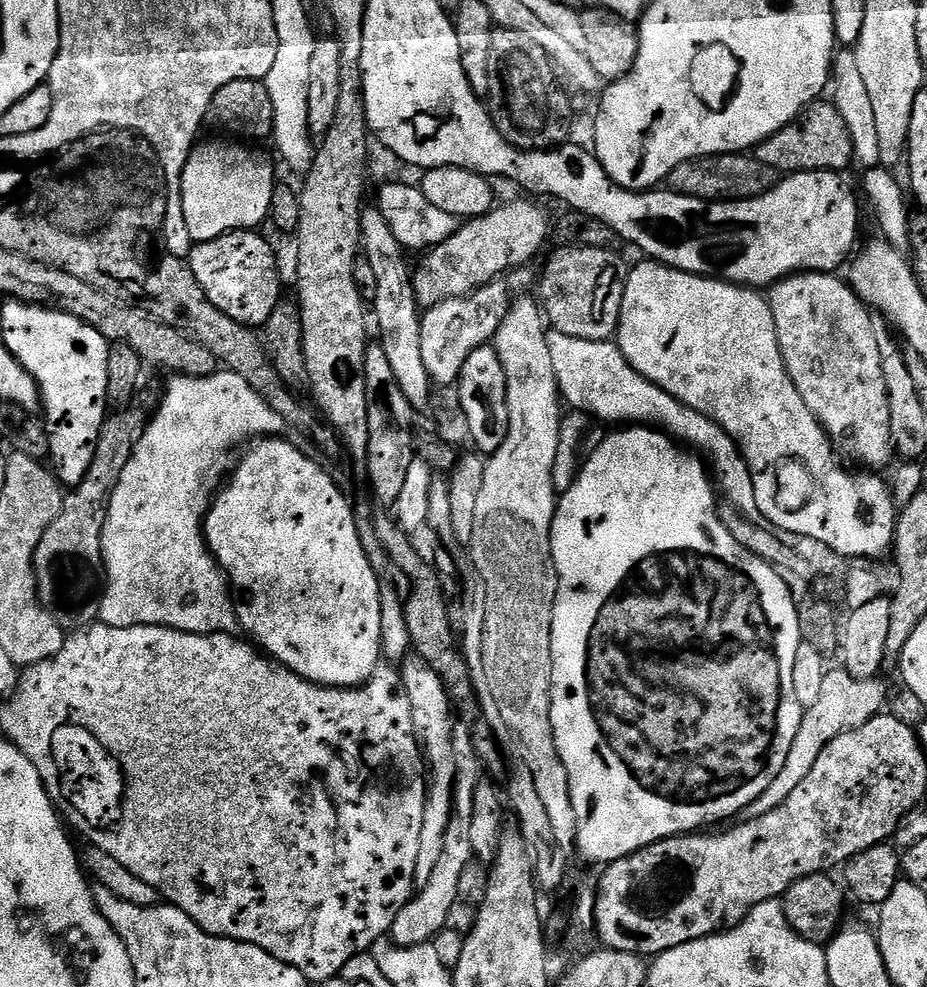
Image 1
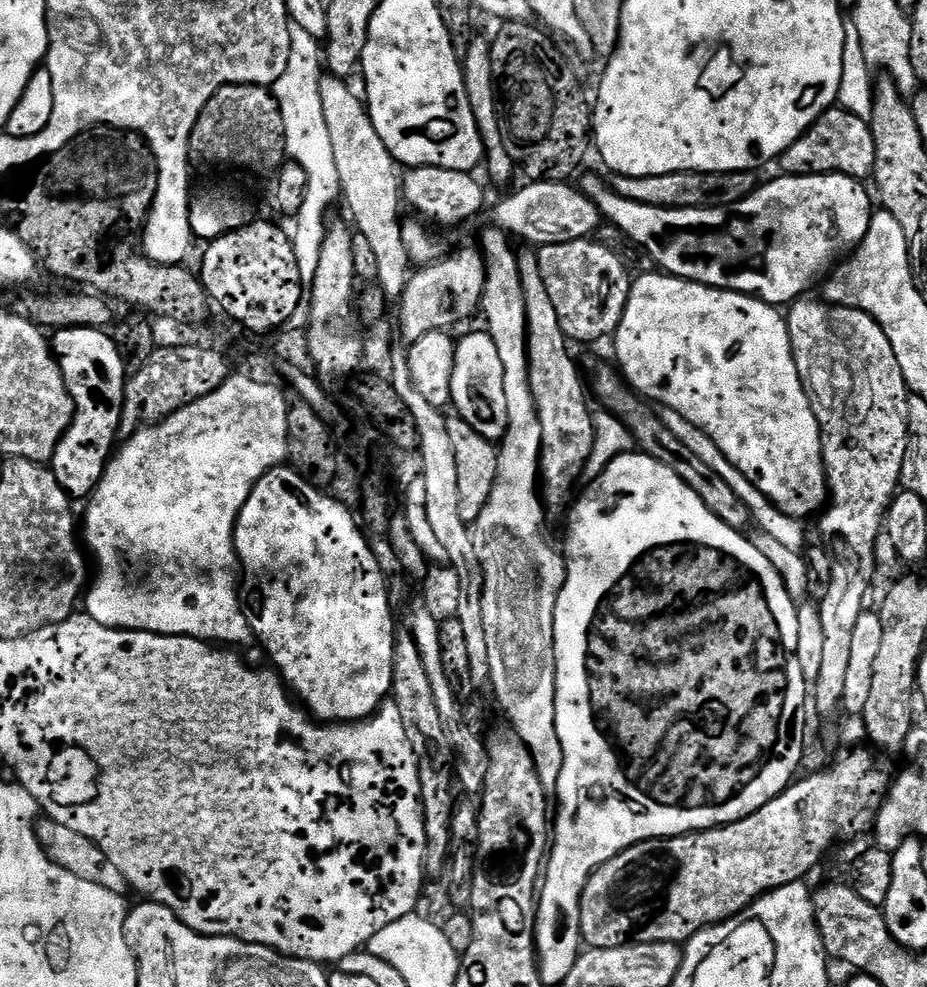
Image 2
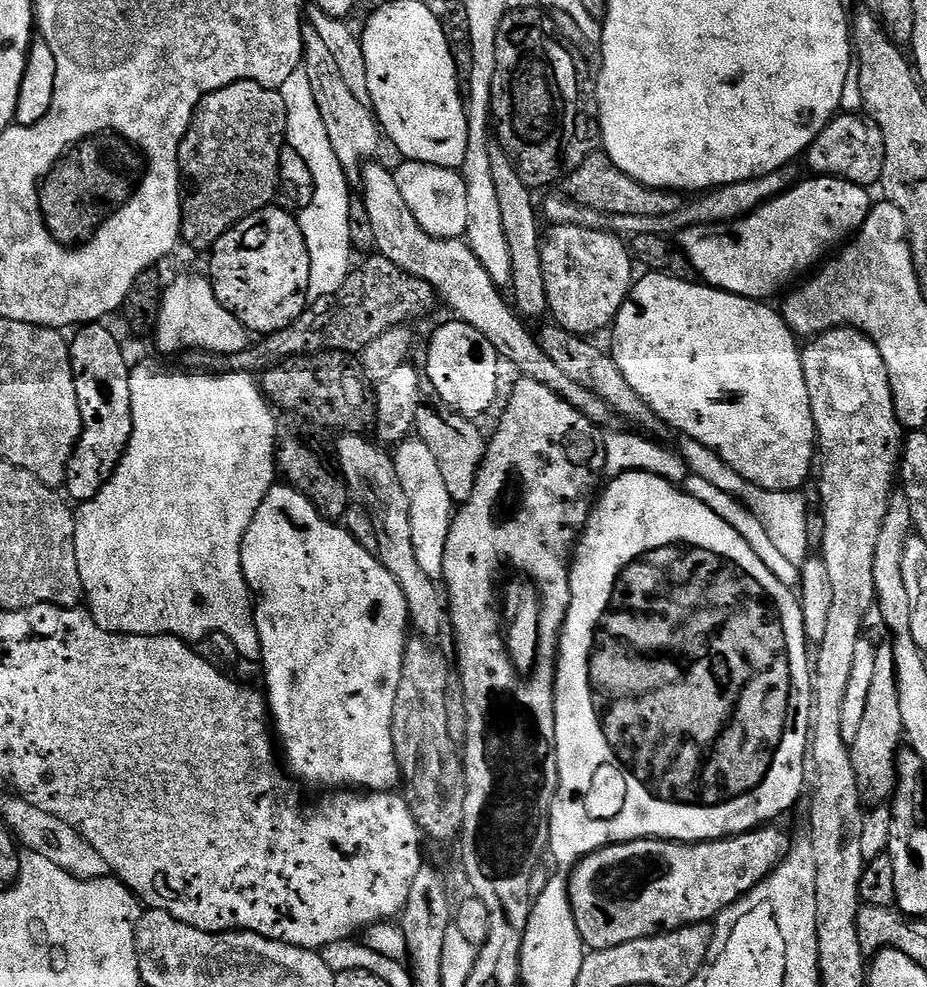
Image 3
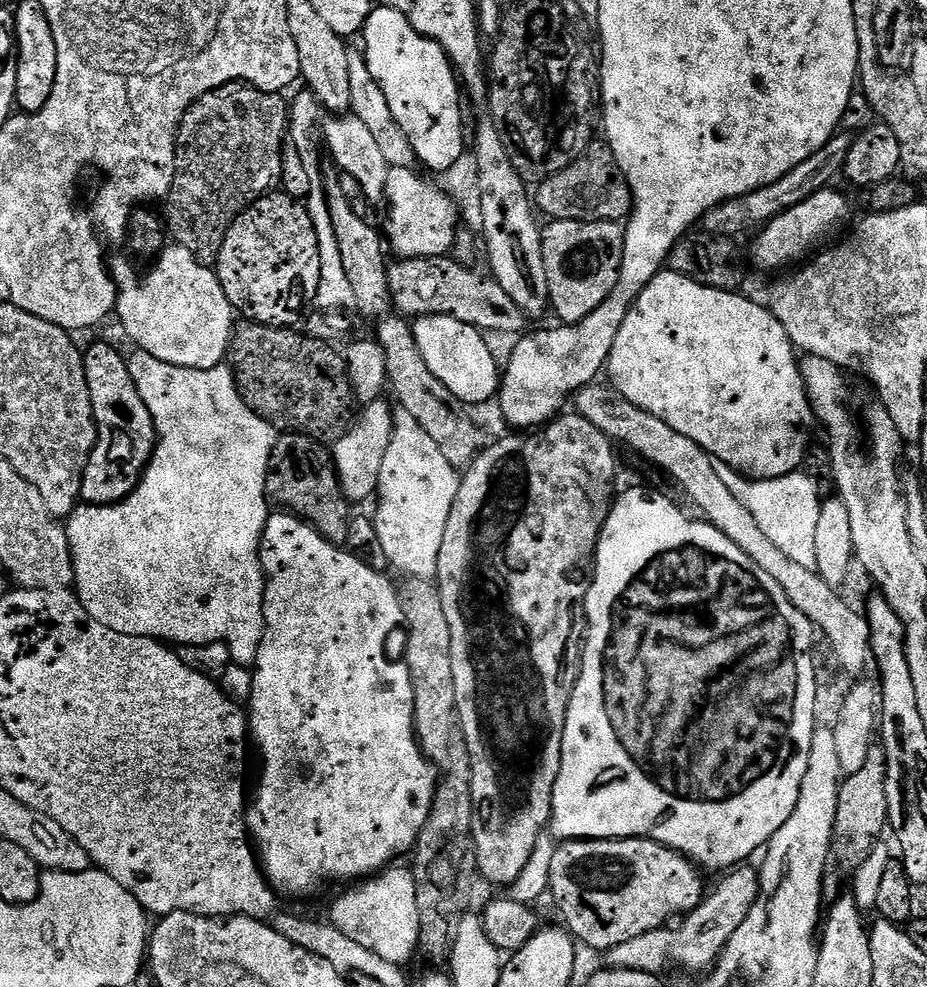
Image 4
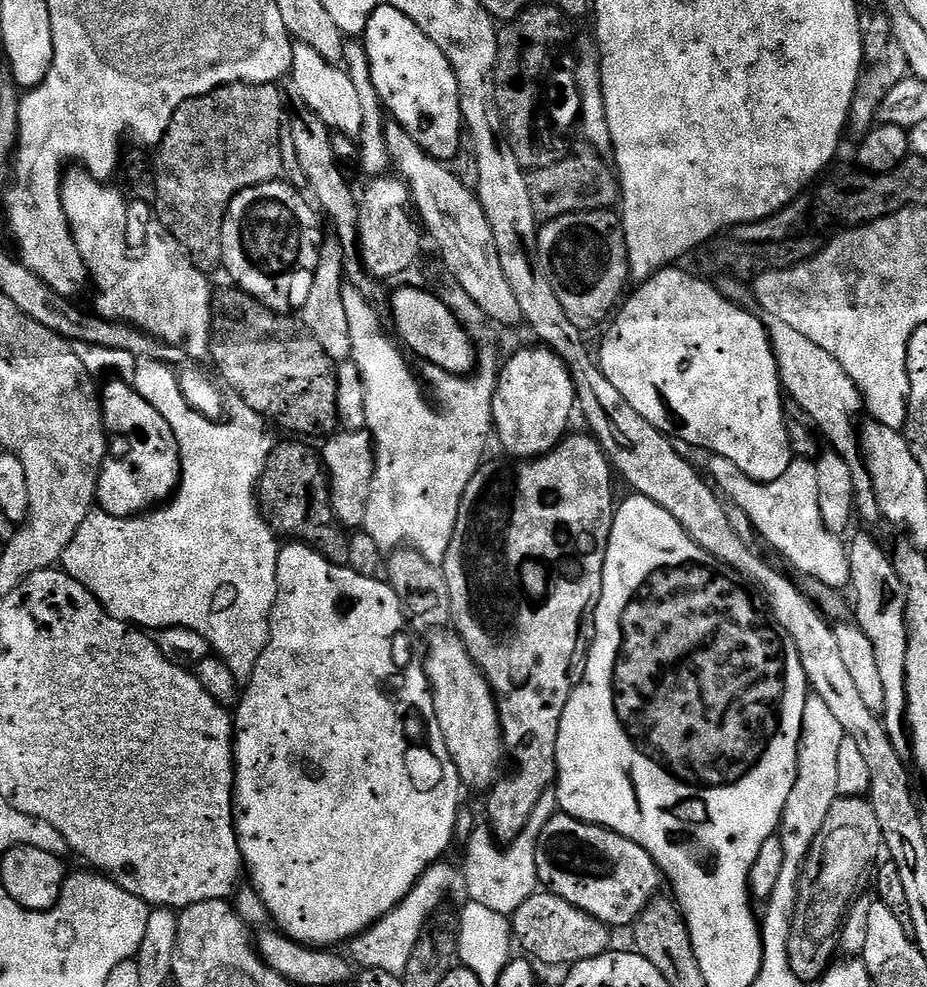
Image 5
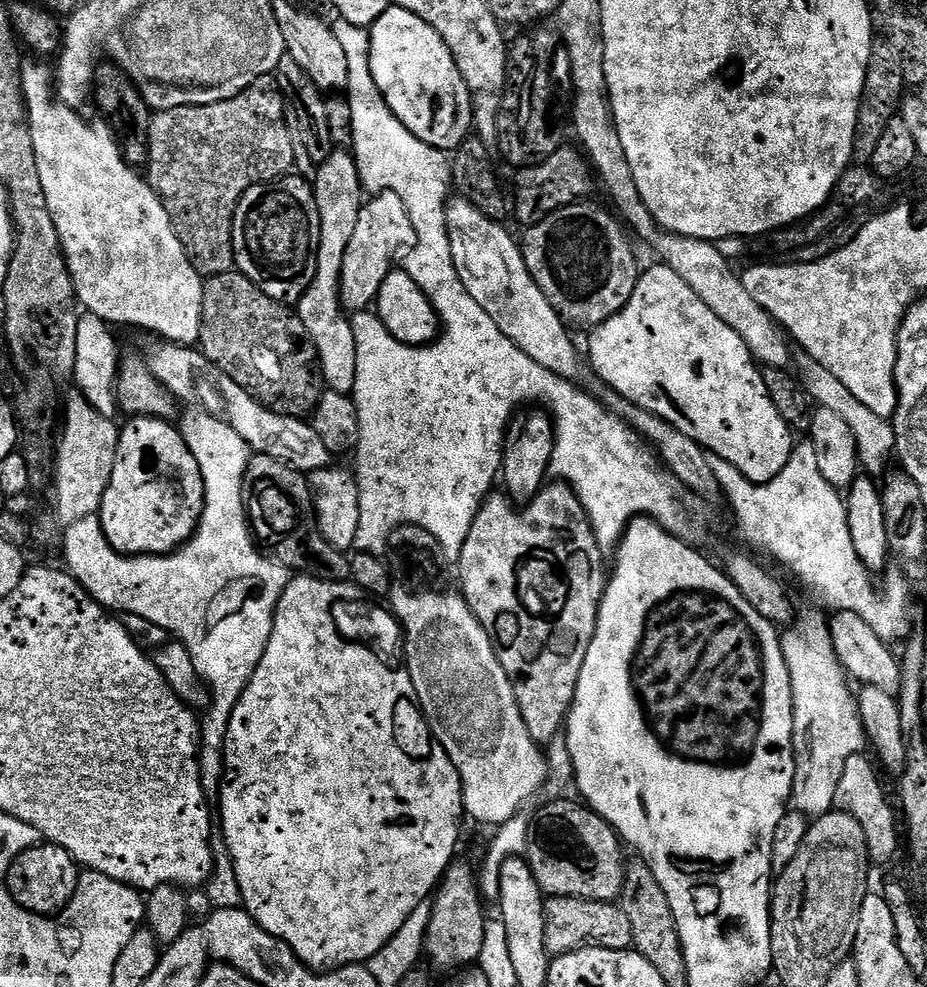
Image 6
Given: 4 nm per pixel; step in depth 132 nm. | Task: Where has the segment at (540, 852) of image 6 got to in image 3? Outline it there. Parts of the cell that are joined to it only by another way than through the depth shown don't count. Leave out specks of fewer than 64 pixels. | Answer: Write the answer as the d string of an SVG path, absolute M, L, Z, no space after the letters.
M761 826L722 840L629 840L627 844L610 844L598 852L591 852L571 869L569 876L572 877L566 881L568 901L572 903L574 922L578 926L578 934L584 939L585 949L606 950L610 946L622 946L622 942L634 942L647 936L689 928L692 924L715 921L722 910L761 884L784 861L790 839L776 827L780 826Z

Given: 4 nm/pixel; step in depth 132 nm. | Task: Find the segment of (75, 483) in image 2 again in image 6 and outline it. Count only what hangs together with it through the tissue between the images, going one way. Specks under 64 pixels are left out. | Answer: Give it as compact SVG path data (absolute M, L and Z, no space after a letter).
M133 415L129 420L132 421L120 428L118 454L114 458L114 474L110 474L110 486L106 486L106 494L102 498L102 506L98 513L100 525L112 549L124 556L163 556L175 552L181 544L185 544L196 533L196 528L200 525L200 519L204 515L204 471L198 466L190 446L186 446L184 435L180 433L180 429L175 423L159 416Z

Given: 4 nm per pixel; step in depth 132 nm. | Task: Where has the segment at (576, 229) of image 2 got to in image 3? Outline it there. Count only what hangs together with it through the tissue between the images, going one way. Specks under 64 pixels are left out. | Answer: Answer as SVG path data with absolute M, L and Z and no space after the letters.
M791 163L785 167L780 167L776 171L772 171L768 175L715 188L691 199L683 207L673 212L673 214L607 215L605 212L591 210L590 207L582 206L580 203L576 203L562 194L550 196L545 200L544 204L542 202L542 212L545 219L547 220L548 218L550 220L548 222L553 225L578 225L584 229L598 229L604 232L610 232L621 238L633 238L636 235L660 235L665 238L670 238L678 236L681 232L693 228L696 225L724 224L726 221L748 216L754 209L760 208L761 205L768 203L769 200L784 193L786 189L792 188L793 185L799 183L800 174L798 174L796 167L798 166Z

